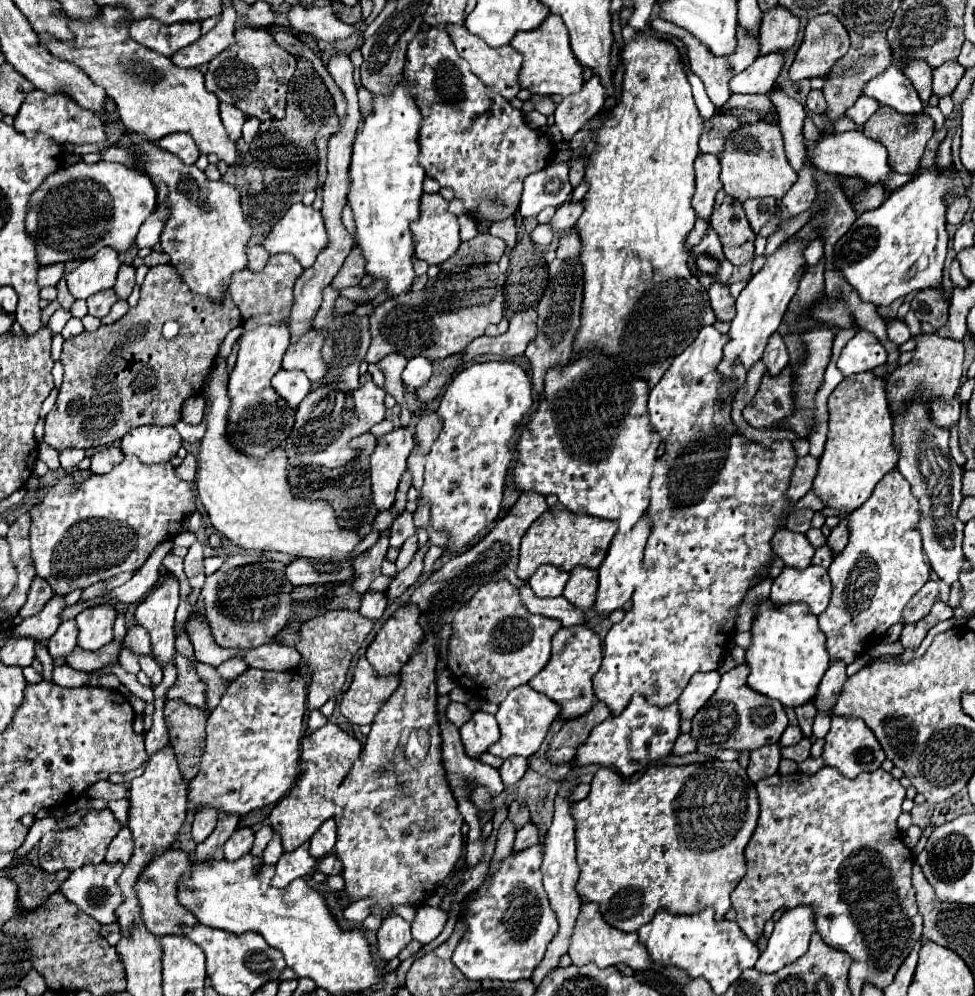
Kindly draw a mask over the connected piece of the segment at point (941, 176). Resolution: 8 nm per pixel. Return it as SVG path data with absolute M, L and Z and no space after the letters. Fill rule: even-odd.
M929 168L921 170L903 188L889 194L889 198L875 210L863 212L845 236L835 244L835 270L845 276L845 280L855 288L863 302L875 306L887 306L909 292L923 288L941 288L941 270L947 254L947 232L945 232L945 200L943 196L951 188L951 176L947 170Z

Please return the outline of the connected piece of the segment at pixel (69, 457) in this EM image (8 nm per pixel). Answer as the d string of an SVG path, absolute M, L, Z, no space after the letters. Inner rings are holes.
M69 448L69 450L63 450L61 452L61 468L65 472L73 472L77 470L77 464L85 458L85 450L75 450L75 448Z

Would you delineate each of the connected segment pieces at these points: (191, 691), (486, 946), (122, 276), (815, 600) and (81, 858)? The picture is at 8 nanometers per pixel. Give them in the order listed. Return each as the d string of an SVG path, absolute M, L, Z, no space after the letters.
M177 654L177 682L169 688L167 698L183 698L191 706L205 708L205 684L195 674L191 660Z
M531 846L523 852L509 854L503 862L499 872L493 874L493 878L481 884L477 890L477 896L469 900L467 914L463 920L467 922L467 932L459 946L453 952L453 964L469 978L469 980L529 980L533 976L533 970L539 966L539 962L545 956L547 944L553 940L557 932L557 916L553 908L549 906L547 892L541 884L541 850L539 846Z
M123 264L123 266L119 268L117 282L115 282L115 286L113 286L117 298L119 298L119 300L127 300L129 294L131 294L131 290L133 290L133 286L135 286L135 268Z
M809 566L805 570L783 568L771 586L771 602L777 606L805 602L813 614L821 614L831 598L831 580L825 568Z
M109 808L105 810L89 810L77 826L73 828L63 828L63 830L53 830L45 834L39 842L39 864L47 872L57 872L57 870L75 870L85 864L99 864L105 858L105 850L109 842L115 838L115 834L121 830L121 822L115 820L113 812Z

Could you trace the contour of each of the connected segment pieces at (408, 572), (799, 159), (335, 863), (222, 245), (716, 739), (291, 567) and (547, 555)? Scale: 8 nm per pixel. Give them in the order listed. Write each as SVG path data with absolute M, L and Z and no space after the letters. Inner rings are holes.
M427 546L421 548L421 550L417 550L415 558L411 560L411 564L409 564L403 572L397 572L397 576L393 578L391 586L389 586L387 592L385 592L389 604L391 604L393 600L397 600L409 586L413 586L413 584L417 582L417 578L421 576L421 570L423 570L423 556L425 556L425 552L427 552Z
M773 88L769 92L769 98L779 114L779 128L783 132L787 160L795 170L799 170L801 164L805 162L805 142L803 142L805 138L801 132L805 110L797 100L789 98L781 88Z
M329 854L329 856L323 856L319 862L317 862L317 872L323 872L325 876L329 874L339 874L341 872L341 862L337 860L337 856Z
M133 134L133 142L141 148L145 170L151 176L157 196L167 196L171 214L161 234L161 248L171 258L171 266L179 272L193 294L221 304L227 296L231 276L247 268L245 248L253 234L251 224L243 216L239 190L223 180L211 182L197 166L181 164L173 154L151 144L145 136Z
M741 664L721 676L719 688L707 700L707 704L693 716L691 736L697 742L697 752L709 758L715 758L717 752L733 748L733 750L755 750L765 744L779 742L783 730L787 728L787 714L779 700L763 696L751 690L745 682L749 676L747 664Z
M295 558L285 566L285 578L293 584L325 584L325 582L351 582L351 564L343 564L343 570L339 574L325 574L325 572L317 572L311 562L303 560L303 558Z
M561 506L547 508L547 512L543 512L543 516L539 516L539 520L531 524L531 528L525 532L521 540L517 576L521 580L529 580L529 576L535 574L535 570L541 564L551 564L565 572L573 570L575 566L585 566L595 570L603 562L615 532L617 532L617 524L611 520L593 518L589 514L573 514Z

